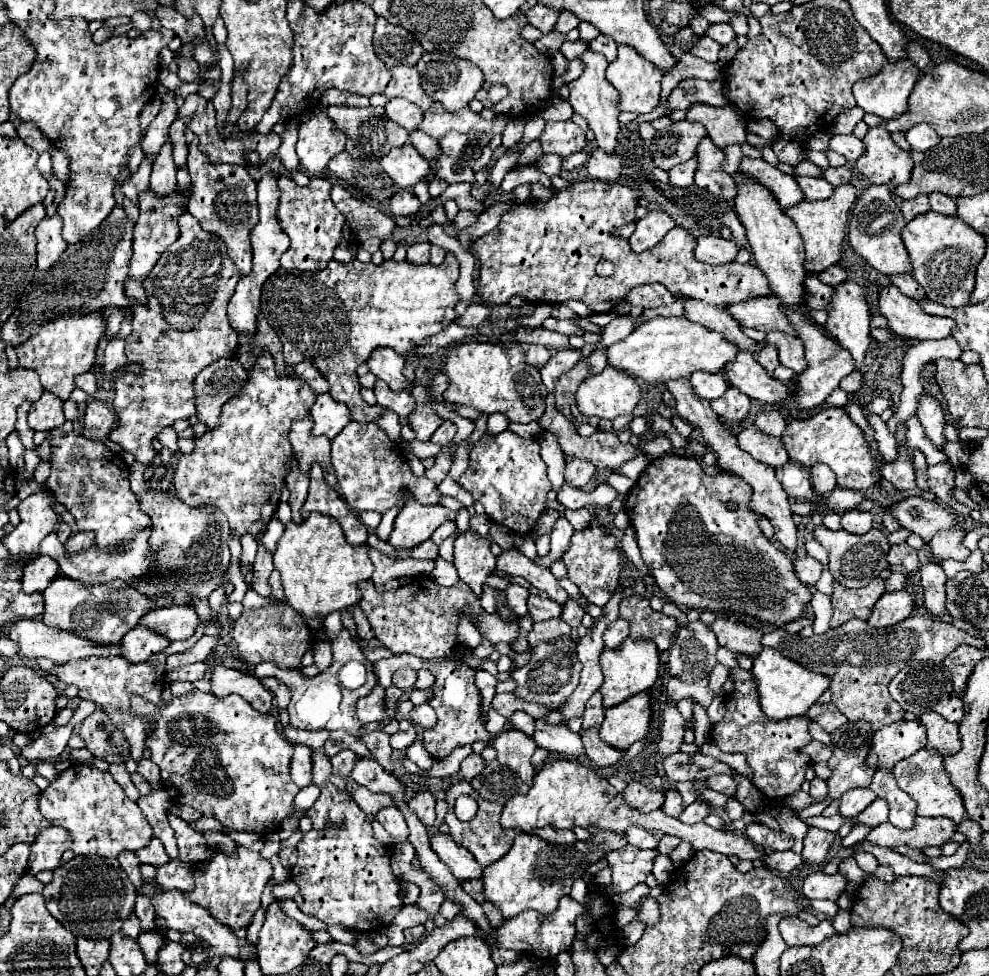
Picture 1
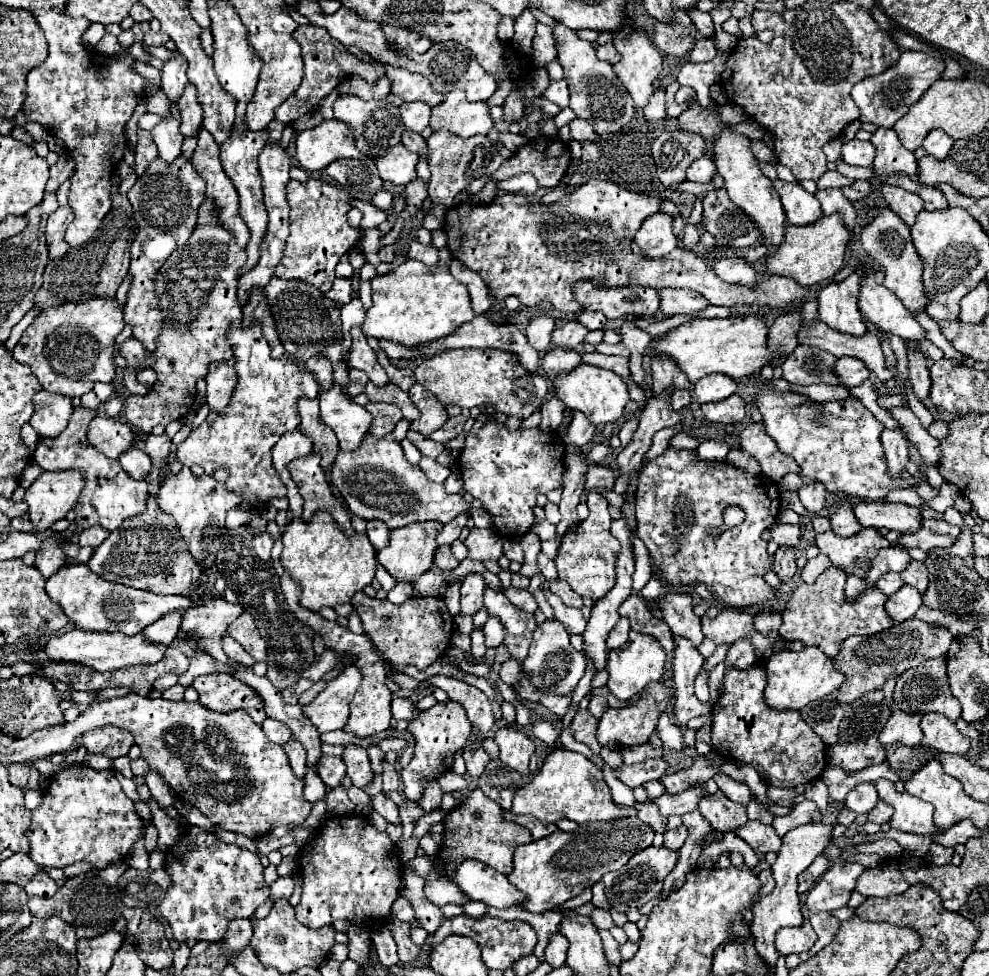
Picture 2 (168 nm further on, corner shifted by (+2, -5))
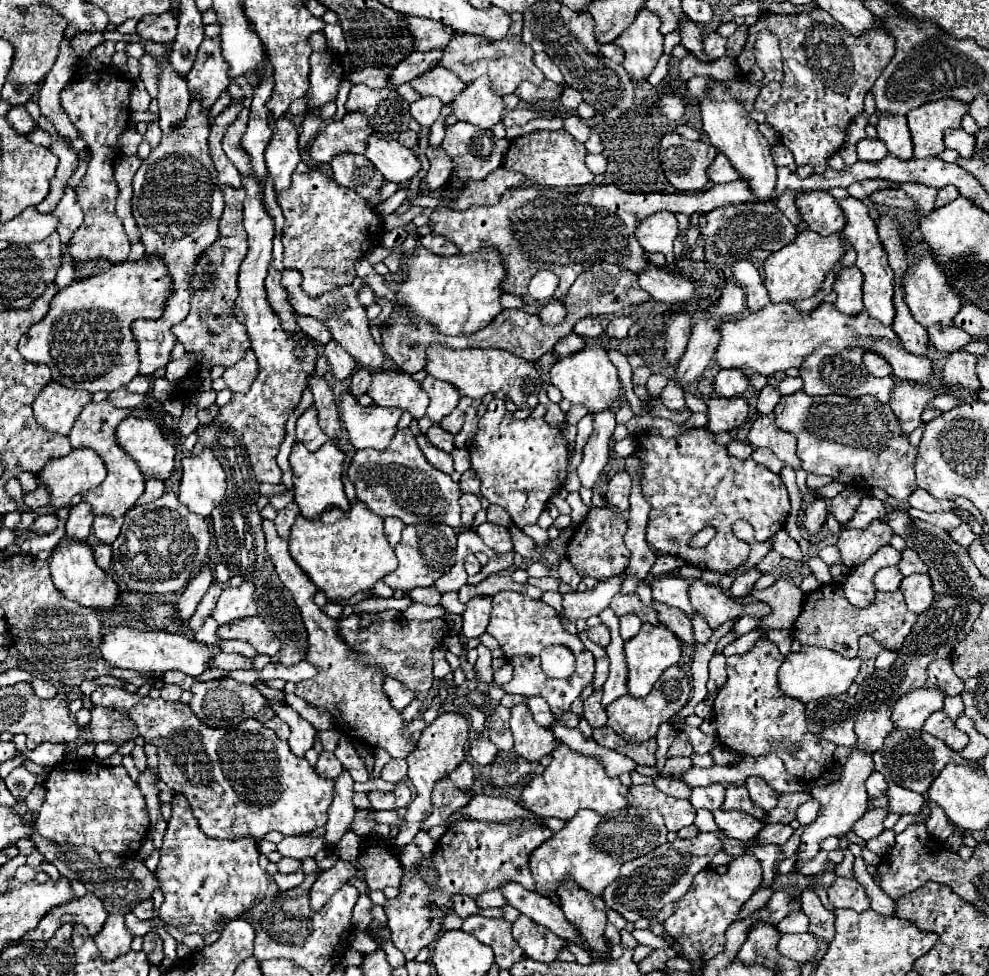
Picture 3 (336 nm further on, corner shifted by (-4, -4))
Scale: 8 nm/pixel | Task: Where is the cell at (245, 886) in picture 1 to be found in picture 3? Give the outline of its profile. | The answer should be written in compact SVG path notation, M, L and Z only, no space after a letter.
M174 794L172 816L160 848L160 862L156 868L164 902L160 906L160 918L176 928L196 924L208 934L222 928L224 922L244 916L264 898L274 898L280 888L274 878L258 864L258 844L252 838L216 840L208 838L196 822L188 800L182 794Z

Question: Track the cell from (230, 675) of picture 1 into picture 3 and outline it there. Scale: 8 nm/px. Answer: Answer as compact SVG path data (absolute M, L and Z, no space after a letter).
M230 676L210 680L210 682L198 682L190 690L194 694L190 708L208 726L224 726L224 720L230 724L238 724L244 718L254 718L254 720L264 724L266 720L270 720L274 716L274 710L268 706L268 702L264 702L264 698L260 698L260 692L254 686L240 684L240 682L232 680Z

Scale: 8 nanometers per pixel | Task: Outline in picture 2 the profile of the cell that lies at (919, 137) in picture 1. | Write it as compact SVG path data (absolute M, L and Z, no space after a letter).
M942 129L930 131L924 139L924 149L938 159L946 159L952 145L954 145L954 139L950 139L950 135L946 135Z

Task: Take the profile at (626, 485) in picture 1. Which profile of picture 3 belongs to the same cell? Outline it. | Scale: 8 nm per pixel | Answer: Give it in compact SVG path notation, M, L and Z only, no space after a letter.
M592 506L584 522L574 530L574 536L566 546L566 558L572 562L572 566L578 570L580 576L590 576L598 582L608 580L612 576L622 576L624 566L628 564L628 548L624 546L622 540L624 530L626 520L620 512L616 512L614 508Z

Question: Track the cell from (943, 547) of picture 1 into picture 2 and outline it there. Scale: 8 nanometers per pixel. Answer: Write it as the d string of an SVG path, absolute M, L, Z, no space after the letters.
M928 519L928 521L924 521L924 527L932 529L934 533L950 535L950 537L954 537L954 539L960 535L960 529L954 527L954 525L950 525L950 523L946 523L946 521L934 521L934 519Z

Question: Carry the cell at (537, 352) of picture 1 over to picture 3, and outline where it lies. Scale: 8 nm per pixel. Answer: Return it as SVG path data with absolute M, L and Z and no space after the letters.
M552 300L546 306L542 306L542 310L540 310L538 316L540 316L542 324L552 324L552 326L554 324L562 324L564 318L566 318L566 308L564 308L562 302Z

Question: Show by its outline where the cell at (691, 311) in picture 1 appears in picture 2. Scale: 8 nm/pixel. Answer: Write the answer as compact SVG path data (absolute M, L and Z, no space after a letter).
M662 289L658 291L662 299L660 311L668 317L680 315L680 313L690 313L690 311L702 311L708 307L708 301L690 289Z

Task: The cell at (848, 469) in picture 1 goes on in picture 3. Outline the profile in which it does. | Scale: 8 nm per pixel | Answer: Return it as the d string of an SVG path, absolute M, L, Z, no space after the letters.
M798 390L792 396L782 398L776 408L776 426L794 434L798 440L798 458L802 460L802 468L812 474L824 474L840 484L850 486L870 486L882 488L888 498L896 498L904 502L916 490L916 476L914 476L914 462L916 462L916 448L900 434L900 426L896 426L894 414L890 406L880 406L880 402L872 396L864 398L846 398L838 394L828 396L808 396Z

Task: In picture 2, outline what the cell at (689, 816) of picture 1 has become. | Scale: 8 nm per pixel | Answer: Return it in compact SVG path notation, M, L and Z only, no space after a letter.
M716 791L714 795L704 797L700 801L698 809L716 831L732 831L748 821L746 807L726 799L726 795L722 791Z

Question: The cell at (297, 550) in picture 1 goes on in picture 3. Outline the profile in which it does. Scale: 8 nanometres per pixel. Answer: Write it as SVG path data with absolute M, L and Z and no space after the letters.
M354 500L350 504L350 512L346 515L339 508L332 506L324 510L320 519L306 520L304 516L298 516L292 526L288 542L290 542L290 554L292 554L294 562L306 572L306 576L316 584L316 588L326 594L328 602L350 600L358 592L370 592L372 586L380 578L384 578L384 574L392 572L398 566L396 554L384 538L384 528L382 528L384 520L380 516L372 514L368 508L364 508L360 500Z

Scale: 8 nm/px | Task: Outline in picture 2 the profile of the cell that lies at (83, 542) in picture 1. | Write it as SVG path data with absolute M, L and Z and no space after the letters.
M88 527L80 533L78 543L82 543L82 547L86 547L86 545L98 547L106 537L108 537L108 531L104 527Z

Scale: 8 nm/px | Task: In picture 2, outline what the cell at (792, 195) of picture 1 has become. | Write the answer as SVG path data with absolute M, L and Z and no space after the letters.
M782 179L772 181L774 189L778 191L784 211L786 211L786 219L792 225L814 225L820 217L822 217L822 209L820 203L814 195L806 193L800 183L786 183Z

